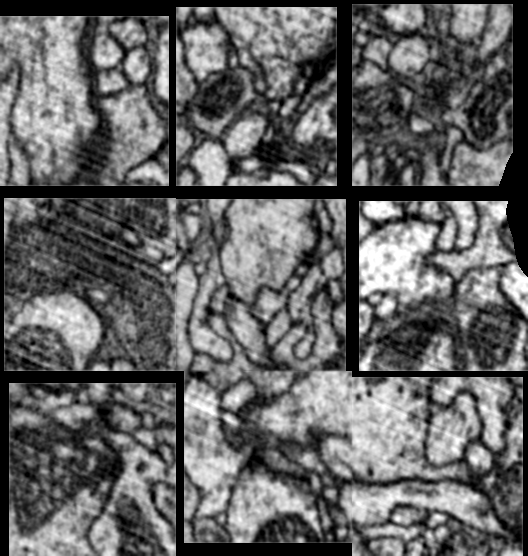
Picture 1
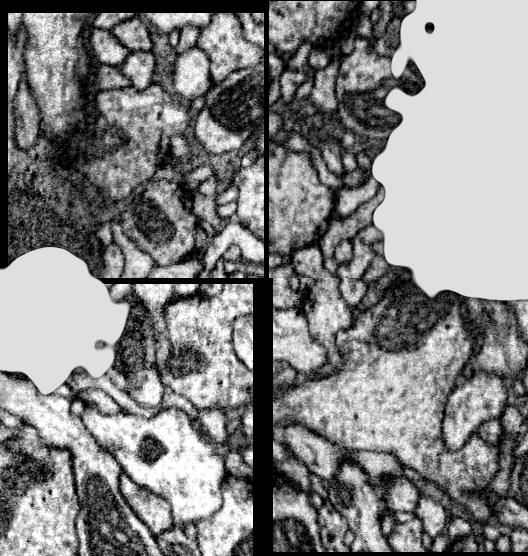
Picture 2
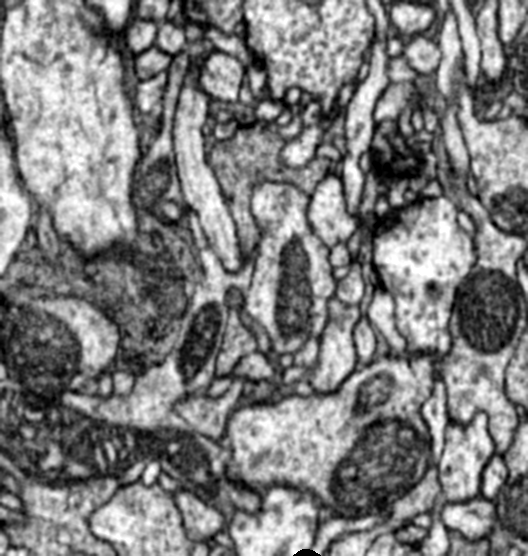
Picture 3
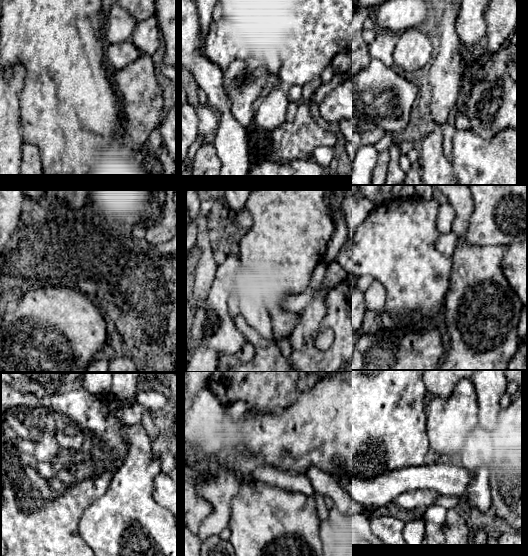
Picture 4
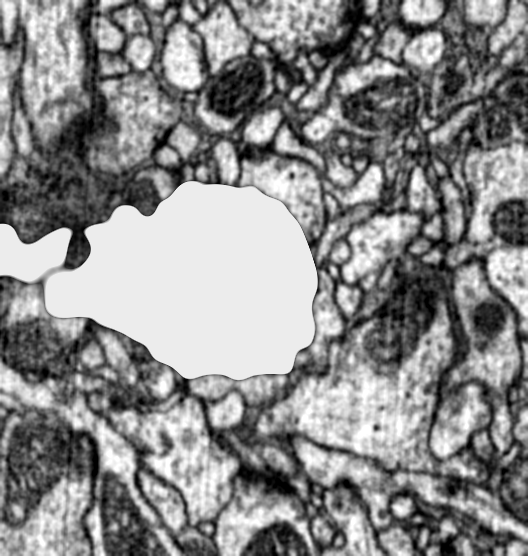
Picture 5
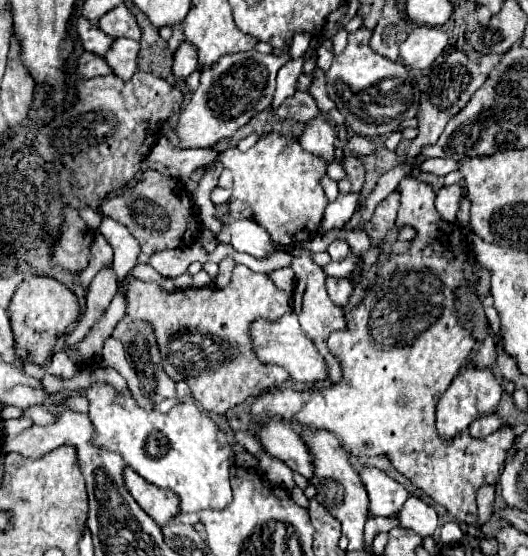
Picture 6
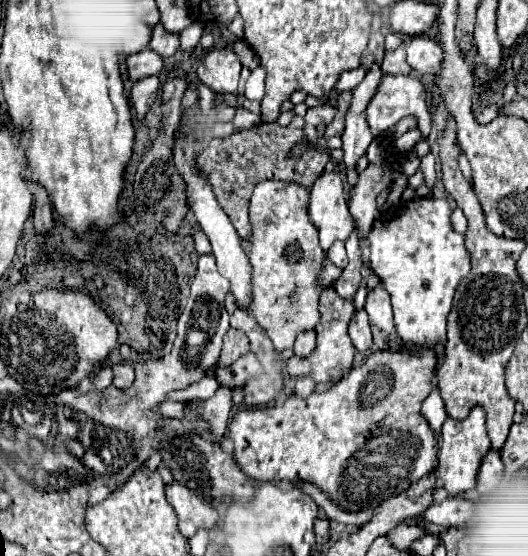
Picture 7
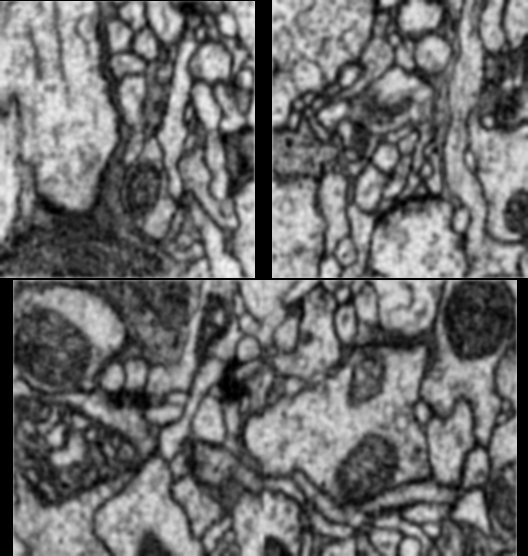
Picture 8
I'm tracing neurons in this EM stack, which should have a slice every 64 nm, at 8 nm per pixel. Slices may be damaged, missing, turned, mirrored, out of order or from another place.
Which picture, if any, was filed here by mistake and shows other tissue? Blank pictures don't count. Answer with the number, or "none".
none

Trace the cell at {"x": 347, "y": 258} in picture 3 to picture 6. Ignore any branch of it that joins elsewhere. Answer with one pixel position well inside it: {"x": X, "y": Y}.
{"x": 338, "y": 251}

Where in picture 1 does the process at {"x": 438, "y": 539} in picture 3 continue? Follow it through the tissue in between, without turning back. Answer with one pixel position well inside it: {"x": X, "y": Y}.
{"x": 416, "y": 549}

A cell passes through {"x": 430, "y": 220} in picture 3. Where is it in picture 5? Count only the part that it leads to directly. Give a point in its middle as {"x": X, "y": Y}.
{"x": 374, "y": 243}

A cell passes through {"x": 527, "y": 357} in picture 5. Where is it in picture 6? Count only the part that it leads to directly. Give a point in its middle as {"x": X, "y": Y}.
{"x": 521, "y": 399}

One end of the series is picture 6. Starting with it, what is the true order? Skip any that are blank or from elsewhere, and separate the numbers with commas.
6, 2, 5, 1, 4, 8, 7, 3

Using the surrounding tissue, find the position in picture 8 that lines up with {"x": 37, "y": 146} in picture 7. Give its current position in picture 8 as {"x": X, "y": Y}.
{"x": 27, "y": 146}

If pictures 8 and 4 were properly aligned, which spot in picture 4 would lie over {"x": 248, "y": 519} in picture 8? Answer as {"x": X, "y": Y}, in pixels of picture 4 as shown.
{"x": 244, "y": 518}

